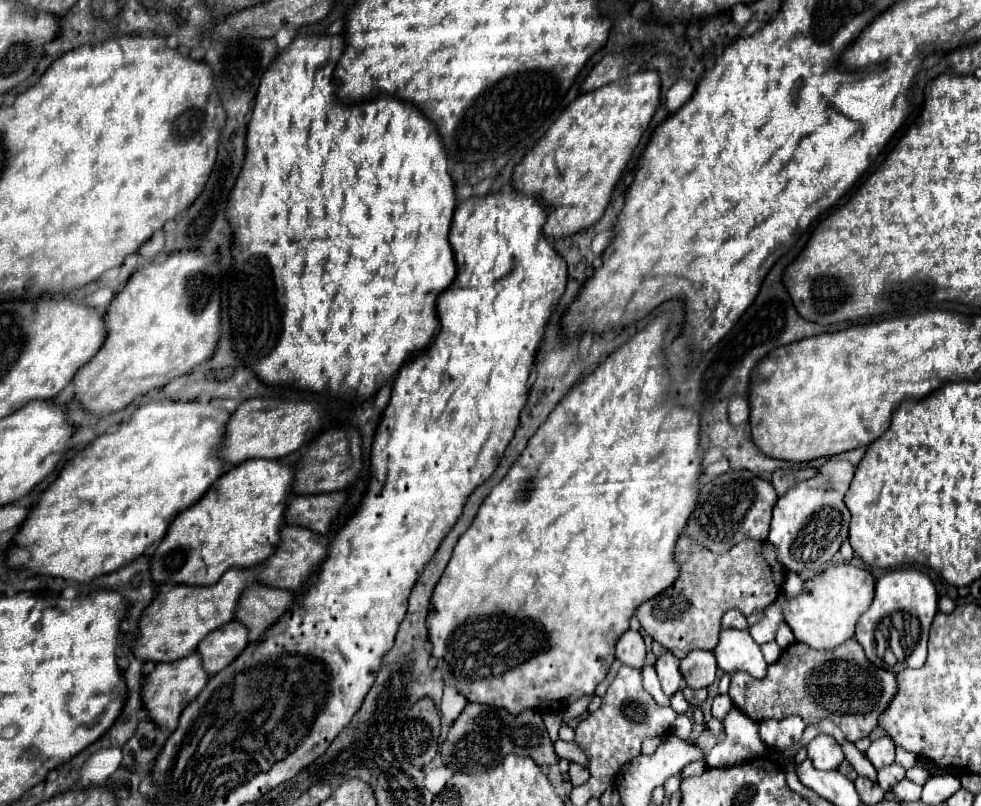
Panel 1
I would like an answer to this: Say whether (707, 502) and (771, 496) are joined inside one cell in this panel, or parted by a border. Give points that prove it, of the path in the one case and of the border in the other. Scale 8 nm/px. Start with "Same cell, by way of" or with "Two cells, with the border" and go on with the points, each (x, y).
Same cell, by way of (750, 483)

